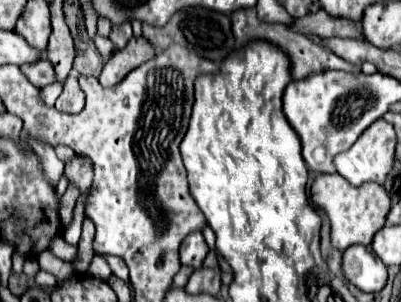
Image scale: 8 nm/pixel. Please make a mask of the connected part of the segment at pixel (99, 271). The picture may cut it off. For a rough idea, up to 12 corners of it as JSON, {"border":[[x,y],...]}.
{"border":[[94,255],[88,273],[104,279],[112,275],[104,257]]}

